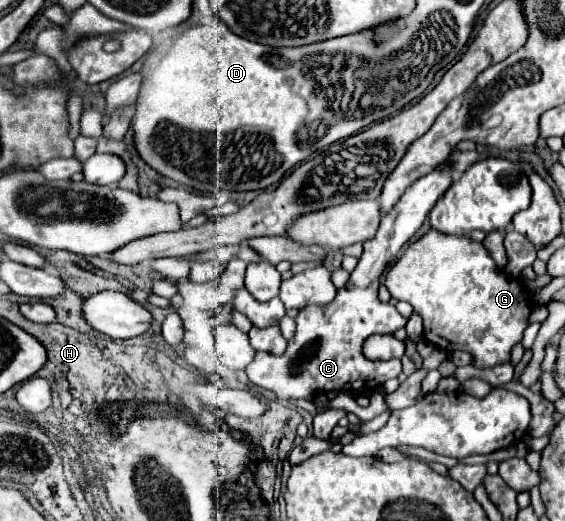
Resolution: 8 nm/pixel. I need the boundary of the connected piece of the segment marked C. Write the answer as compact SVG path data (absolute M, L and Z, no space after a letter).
M449 160L441 162L433 172L429 172L427 176L415 180L407 192L399 198L399 202L391 208L391 212L387 212L381 220L381 226L375 234L375 238L365 242L365 252L359 258L355 270L351 272L349 282L337 292L335 300L331 300L331 304L325 304L323 308L315 306L315 308L303 308L299 310L299 314L295 316L295 336L287 340L287 348L283 354L279 356L271 356L271 352L257 352L253 362L245 368L245 372L249 374L249 380L265 390L275 392L279 398L287 400L287 398L305 398L305 400L313 400L319 394L327 394L327 392L351 392L351 394L369 394L373 392L377 386L381 386L385 380L389 378L397 378L402 371L402 364L399 359L391 359L388 361L371 361L367 360L361 352L361 346L365 342L365 338L369 338L371 334L393 334L397 328L405 326L407 320L397 312L395 306L391 304L383 304L377 296L379 292L379 276L383 274L383 270L397 258L399 250L403 248L405 242L409 242L409 238L423 226L427 214L431 212L431 208L435 206L435 200L439 200L443 196L443 192L451 186L453 182L453 166Z

